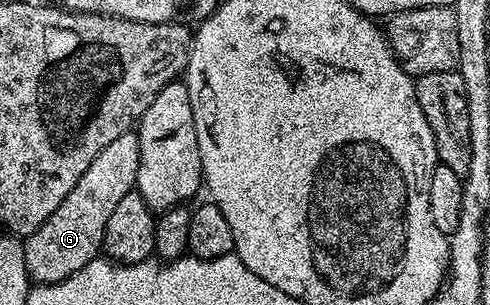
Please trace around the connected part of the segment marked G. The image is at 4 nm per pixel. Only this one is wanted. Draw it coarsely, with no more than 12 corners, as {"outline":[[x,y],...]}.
{"outline":[[136,132],[95,155],[24,238],[30,282],[59,283],[102,252],[134,192]]}

